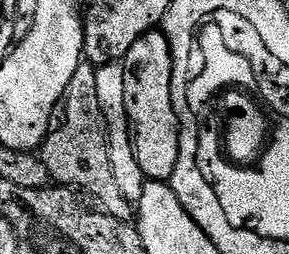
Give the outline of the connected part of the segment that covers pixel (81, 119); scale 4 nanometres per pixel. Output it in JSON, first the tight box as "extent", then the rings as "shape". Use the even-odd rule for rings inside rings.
{"extent":[40,62,136,221],"shape":[[[89,62],[82,63],[76,70],[60,105],[62,125],[59,128],[57,125],[46,137],[40,155],[48,166],[50,179],[55,185],[77,190],[79,193],[87,192],[106,215],[117,220],[133,221],[136,216],[135,205],[124,198],[120,185],[116,183],[116,174],[112,174],[110,137],[106,131],[106,119],[100,110],[100,97],[96,94],[97,73],[98,68]]]}

